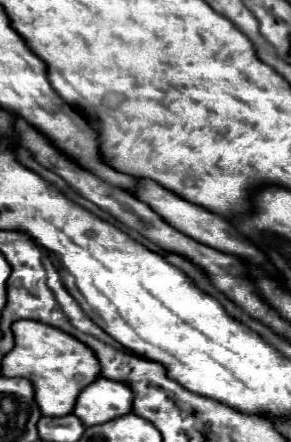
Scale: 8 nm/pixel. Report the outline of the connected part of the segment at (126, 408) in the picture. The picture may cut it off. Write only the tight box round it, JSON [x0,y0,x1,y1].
[74,376,132,424]

